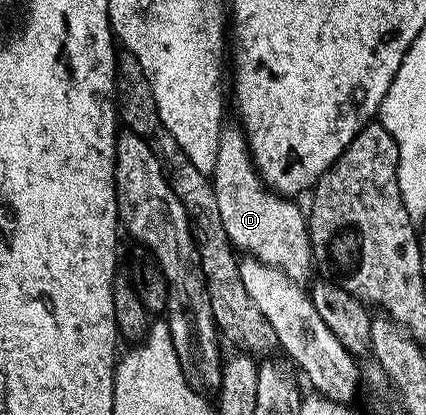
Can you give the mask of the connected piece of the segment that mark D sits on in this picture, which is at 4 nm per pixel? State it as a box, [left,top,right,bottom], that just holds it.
[210,124,314,283]

